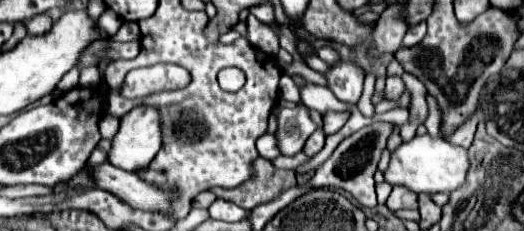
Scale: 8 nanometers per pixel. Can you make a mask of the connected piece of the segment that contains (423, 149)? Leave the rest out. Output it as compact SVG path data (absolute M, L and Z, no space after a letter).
M423 134L423 136L415 136L409 142L401 142L391 152L391 162L383 172L383 176L385 176L385 182L389 182L391 186L405 186L415 194L451 192L459 188L459 184L463 184L467 164L469 164L467 150L453 146L443 138L431 138L429 134Z

